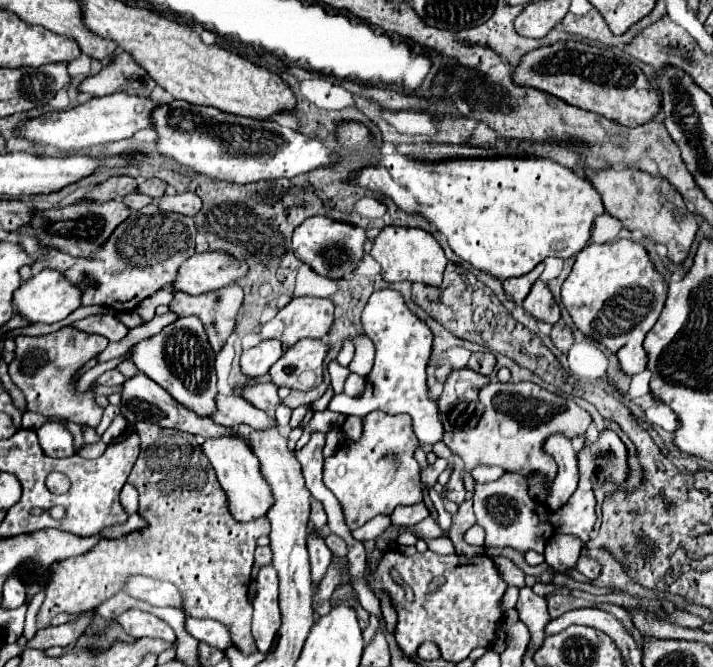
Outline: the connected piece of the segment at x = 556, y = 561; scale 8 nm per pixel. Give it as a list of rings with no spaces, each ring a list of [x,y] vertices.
[[[558,534],[548,540],[546,550],[544,550],[544,558],[558,574],[566,576],[566,572],[576,566],[580,550],[582,550],[582,542],[576,536]]]

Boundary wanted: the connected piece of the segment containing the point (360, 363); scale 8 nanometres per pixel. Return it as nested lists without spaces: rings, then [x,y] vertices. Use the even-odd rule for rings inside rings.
[[[358,336],[352,340],[356,346],[356,356],[350,364],[350,370],[362,378],[370,374],[370,368],[374,364],[374,344],[368,340],[368,336]]]

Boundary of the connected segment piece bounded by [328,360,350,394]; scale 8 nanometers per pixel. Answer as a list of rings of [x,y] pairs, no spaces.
[[[334,360],[334,362],[330,362],[328,372],[330,372],[330,378],[332,378],[332,390],[334,390],[334,394],[340,394],[340,392],[344,390],[344,382],[346,382],[350,370],[348,370],[348,368],[342,368],[342,366]]]

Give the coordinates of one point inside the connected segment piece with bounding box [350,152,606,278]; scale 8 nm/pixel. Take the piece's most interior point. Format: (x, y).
(505, 215)

